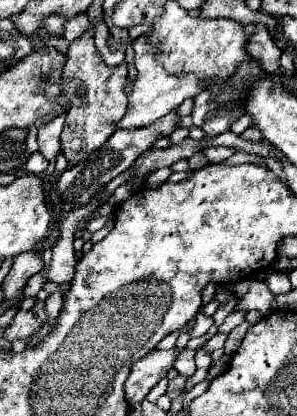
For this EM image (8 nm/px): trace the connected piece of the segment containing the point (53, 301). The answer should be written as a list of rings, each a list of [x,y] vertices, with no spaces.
[[[54,292],[46,300],[46,320],[48,320],[48,326],[50,328],[56,326],[56,318],[60,314],[60,310],[62,310],[62,294],[60,292]]]

